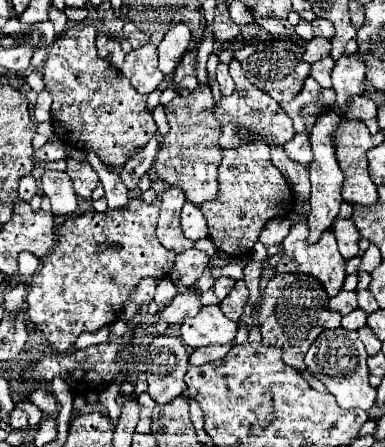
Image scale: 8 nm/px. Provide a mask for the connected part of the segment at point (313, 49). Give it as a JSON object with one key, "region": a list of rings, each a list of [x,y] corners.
{"region":[[[317,37],[317,39],[307,41],[303,55],[305,55],[305,61],[307,61],[307,63],[315,63],[317,59],[329,55],[329,39]]]}

